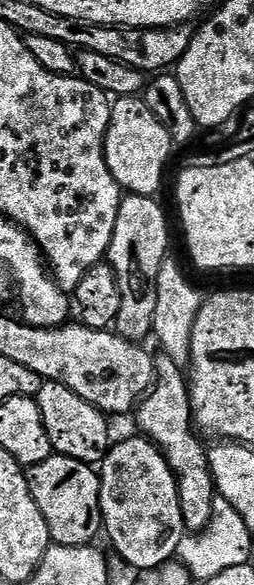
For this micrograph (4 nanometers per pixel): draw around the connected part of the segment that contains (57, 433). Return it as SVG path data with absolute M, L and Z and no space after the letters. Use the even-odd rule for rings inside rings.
M51 382L43 385L36 401L40 420L44 420L44 432L48 432L55 455L91 464L102 461L112 441L111 423L100 412L96 412L92 404L84 404L84 400L68 392L68 388L60 388L60 384Z

